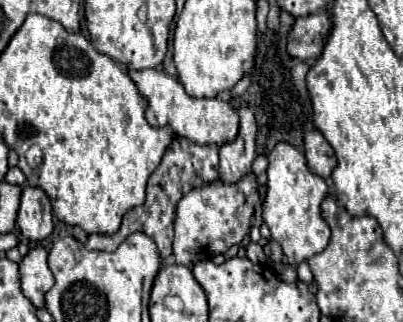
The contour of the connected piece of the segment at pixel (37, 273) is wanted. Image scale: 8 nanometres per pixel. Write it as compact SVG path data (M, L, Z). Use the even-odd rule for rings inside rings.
M42 246L28 250L28 254L20 262L20 278L22 278L22 292L24 296L36 306L44 306L44 294L52 288L54 276L48 268L48 252Z

